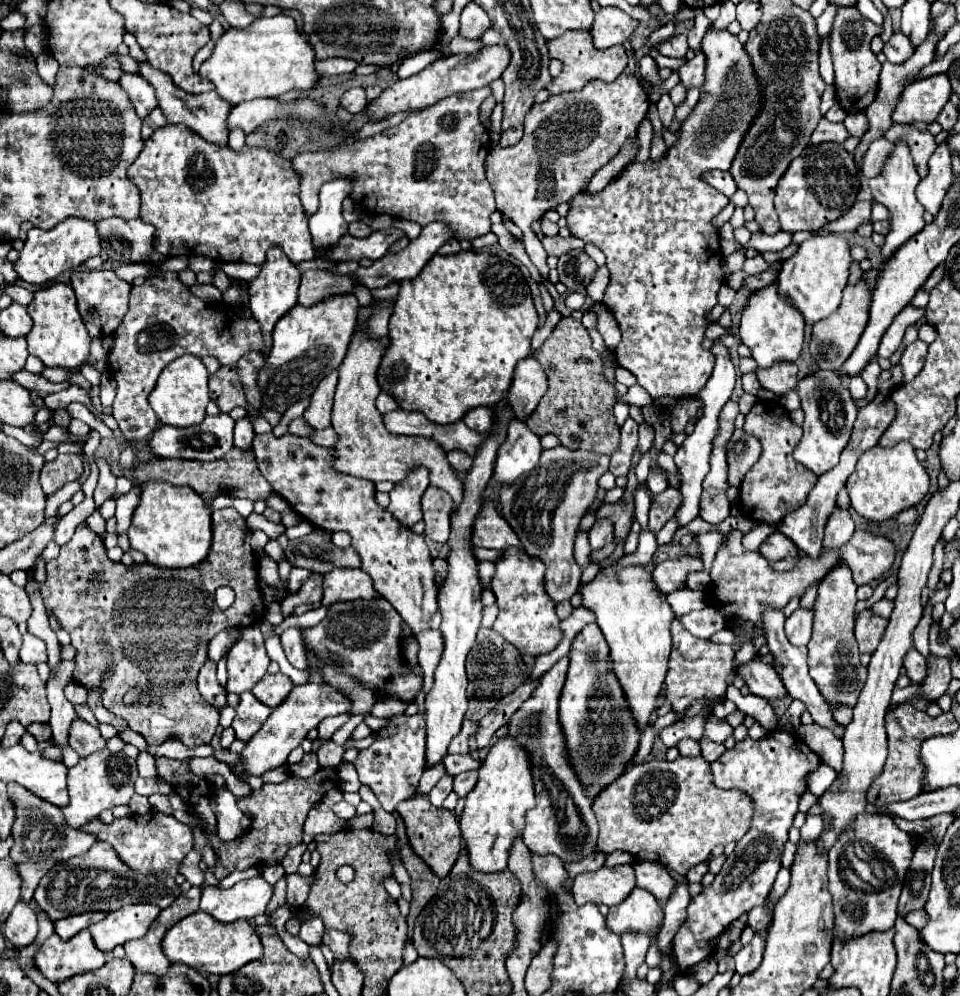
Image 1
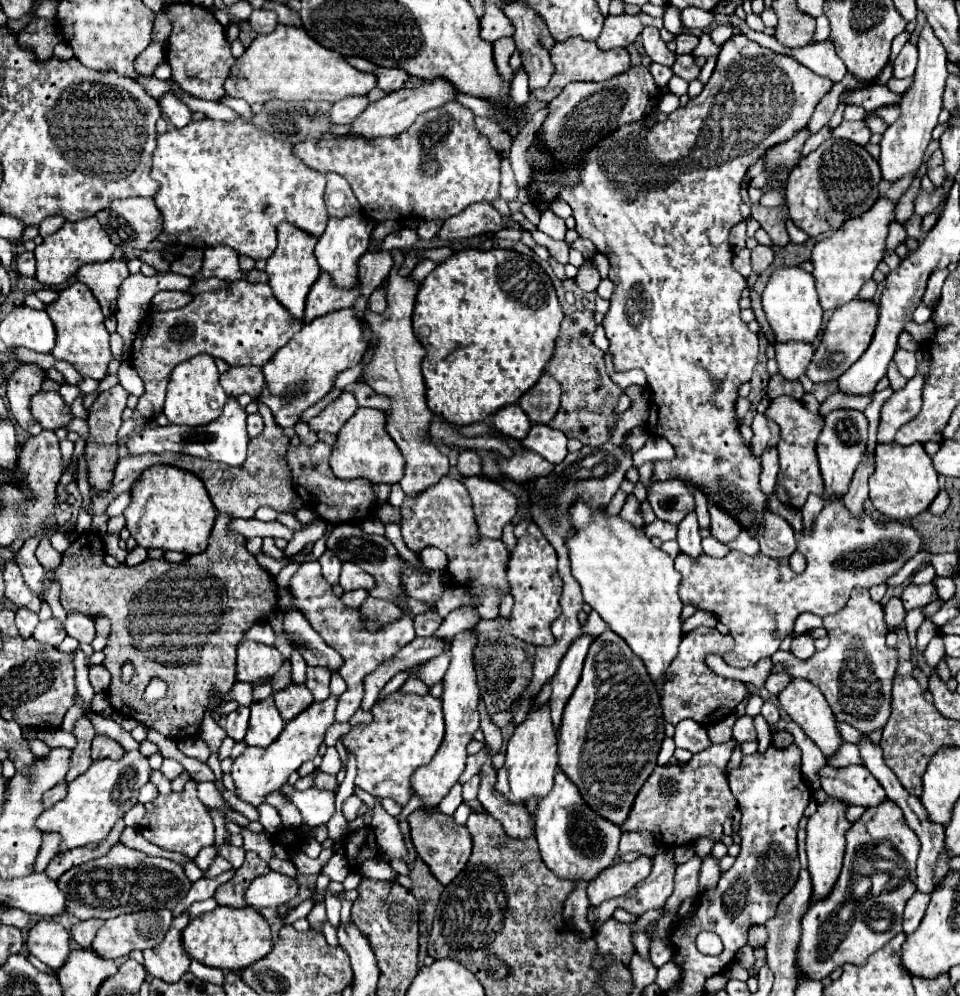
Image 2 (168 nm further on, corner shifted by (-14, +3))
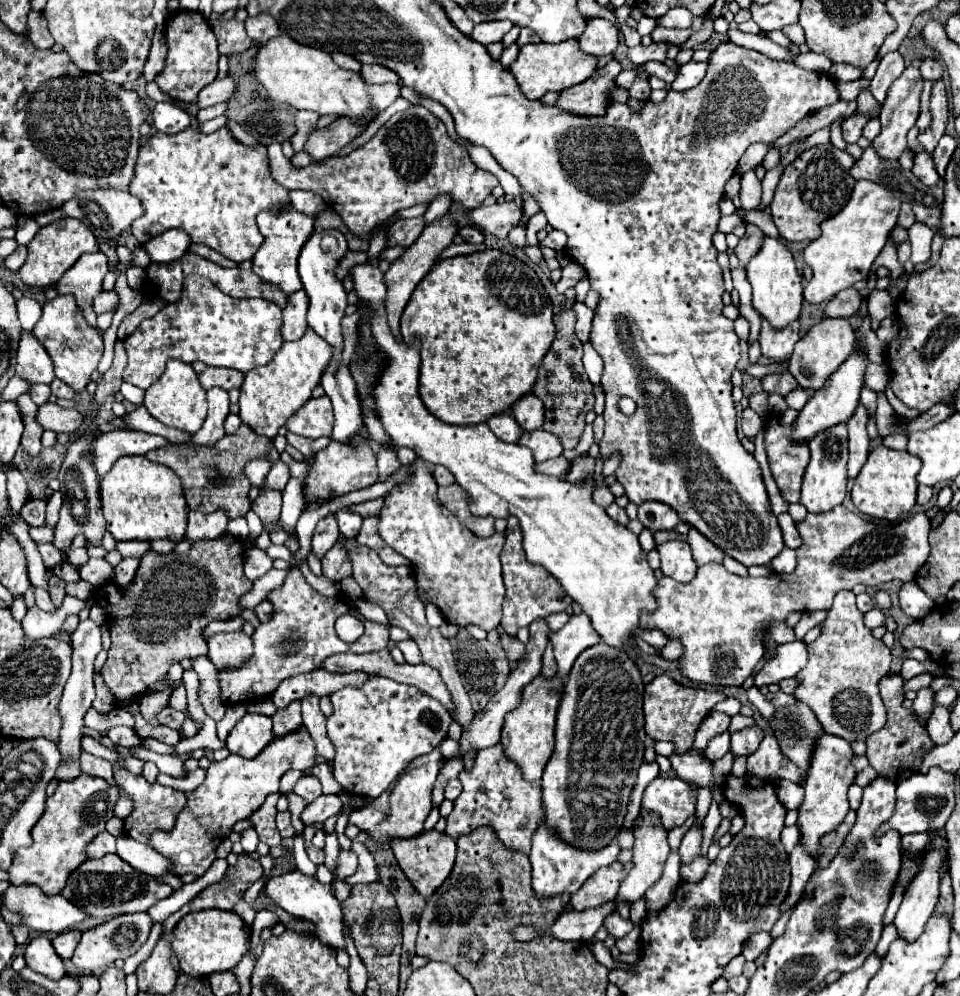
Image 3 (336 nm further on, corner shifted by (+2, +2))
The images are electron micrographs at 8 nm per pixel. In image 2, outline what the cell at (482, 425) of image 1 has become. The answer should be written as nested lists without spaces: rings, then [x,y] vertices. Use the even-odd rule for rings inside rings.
[[[518,404],[512,406],[504,406],[500,408],[494,416],[492,416],[492,424],[496,430],[500,430],[504,436],[514,438],[514,440],[524,440],[524,436],[528,434],[528,428],[532,426],[528,416],[524,414],[524,410]]]

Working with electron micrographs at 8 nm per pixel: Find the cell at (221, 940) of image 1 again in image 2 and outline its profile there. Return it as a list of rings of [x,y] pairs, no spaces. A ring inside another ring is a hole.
[[[216,906],[212,912],[190,920],[190,924],[184,930],[182,942],[188,956],[198,960],[200,964],[220,968],[226,972],[236,972],[258,962],[272,950],[272,932],[268,922],[252,906],[240,910]]]

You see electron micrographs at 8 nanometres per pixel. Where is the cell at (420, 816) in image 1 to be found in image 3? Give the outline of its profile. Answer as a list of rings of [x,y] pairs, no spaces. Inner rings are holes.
[[[436,829],[422,831],[420,837],[390,841],[390,847],[396,855],[400,869],[404,871],[404,875],[410,879],[410,883],[416,887],[416,891],[424,899],[428,899],[442,885],[442,881],[450,875],[452,865],[454,865],[454,857],[456,857],[456,841]]]

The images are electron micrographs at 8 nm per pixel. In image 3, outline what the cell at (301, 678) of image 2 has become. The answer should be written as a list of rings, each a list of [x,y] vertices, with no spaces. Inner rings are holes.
[[[314,669],[312,673],[288,677],[282,681],[272,695],[276,707],[286,707],[294,699],[302,699],[306,695],[315,694],[319,697],[329,696],[332,691],[348,687],[348,685],[364,685],[368,681],[368,673],[328,673],[324,669]]]

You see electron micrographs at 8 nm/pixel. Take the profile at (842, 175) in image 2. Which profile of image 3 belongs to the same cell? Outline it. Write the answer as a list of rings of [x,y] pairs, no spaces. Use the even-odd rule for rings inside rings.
[[[832,143],[806,149],[788,167],[784,167],[770,203],[770,213],[786,241],[812,241],[820,237],[820,223],[836,215],[850,199],[856,179],[850,175],[856,159],[836,149]]]

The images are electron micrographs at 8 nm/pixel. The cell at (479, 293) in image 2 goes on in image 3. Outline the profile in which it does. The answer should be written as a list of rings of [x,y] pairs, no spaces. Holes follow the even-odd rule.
[[[482,251],[482,253],[460,255],[460,257],[438,261],[426,273],[426,277],[416,285],[416,289],[414,289],[414,293],[412,293],[400,319],[400,332],[404,343],[412,345],[416,339],[420,339],[420,357],[422,357],[422,363],[420,363],[420,397],[422,397],[426,409],[434,417],[438,417],[440,421],[450,423],[450,425],[474,425],[480,421],[488,421],[492,415],[510,409],[510,405],[516,399],[530,393],[530,389],[536,381],[536,375],[538,375],[538,365],[554,341],[554,331],[556,329],[552,323],[552,307],[550,307],[550,299],[546,299],[546,289],[540,285],[538,277],[534,275],[534,271],[524,261],[516,259],[510,253],[502,253],[502,251]]]

